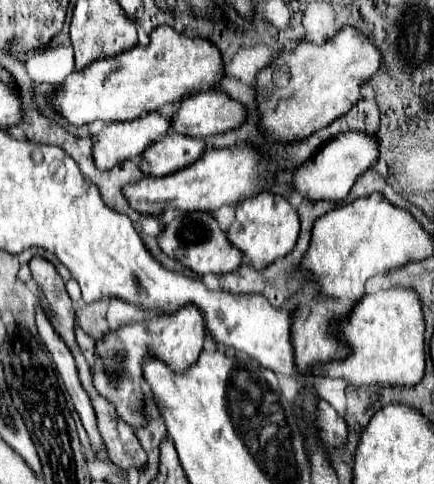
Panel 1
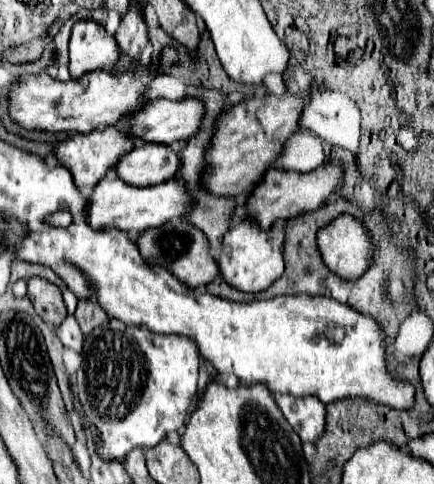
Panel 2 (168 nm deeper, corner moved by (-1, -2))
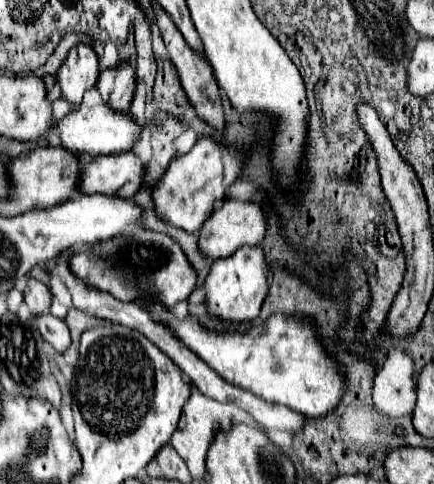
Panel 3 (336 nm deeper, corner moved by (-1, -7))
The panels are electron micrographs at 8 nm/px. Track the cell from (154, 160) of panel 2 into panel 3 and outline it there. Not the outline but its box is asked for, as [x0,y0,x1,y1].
[80,151,144,199]

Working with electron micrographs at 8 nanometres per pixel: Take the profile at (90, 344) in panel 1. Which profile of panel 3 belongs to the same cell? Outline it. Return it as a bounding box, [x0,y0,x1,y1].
[34,313,70,353]

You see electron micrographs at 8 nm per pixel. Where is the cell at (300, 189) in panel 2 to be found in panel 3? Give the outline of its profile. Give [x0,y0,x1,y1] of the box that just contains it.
[198,199,266,261]

